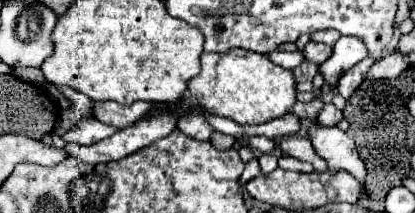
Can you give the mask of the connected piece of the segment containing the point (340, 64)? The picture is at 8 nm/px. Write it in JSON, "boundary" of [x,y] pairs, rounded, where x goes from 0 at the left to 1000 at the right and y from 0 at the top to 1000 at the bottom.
{"boundary":[[[822,169],[812,188],[812,207],[802,216],[798,272],[769,329],[778,338],[783,385],[807,404],[812,366],[822,357],[822,338],[836,338],[860,291],[870,291],[880,263],[884,263],[884,216],[875,216],[875,197],[865,197],[865,178]]]}

